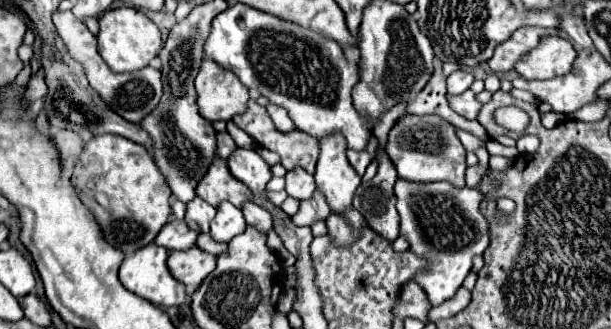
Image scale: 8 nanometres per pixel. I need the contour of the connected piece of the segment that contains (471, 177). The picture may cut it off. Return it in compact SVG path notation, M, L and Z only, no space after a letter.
M484 149L484 155L480 153L480 151L476 151L476 155L480 157L480 163L476 165L476 167L468 167L466 169L466 185L468 187L476 187L478 185L478 181L480 181L480 175L484 173L484 169L488 167L488 153L486 153L486 149Z

